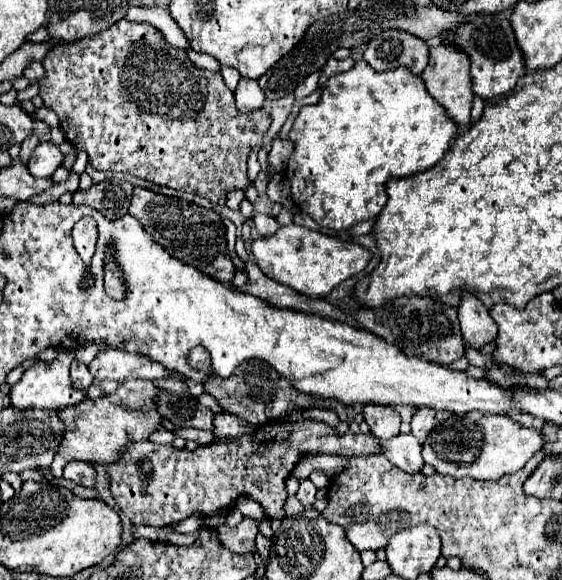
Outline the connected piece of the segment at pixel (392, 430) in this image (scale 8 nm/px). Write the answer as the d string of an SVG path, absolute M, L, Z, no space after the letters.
M365 404L363 418L371 428L371 434L377 434L381 440L389 440L399 434L399 414L393 406L383 404Z

